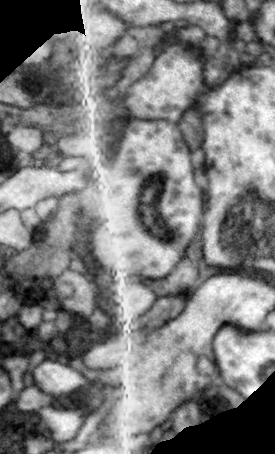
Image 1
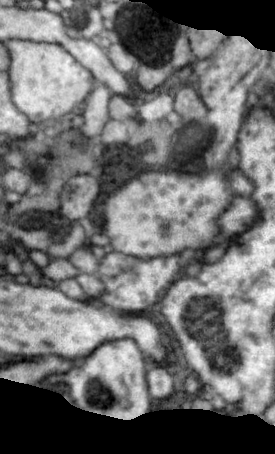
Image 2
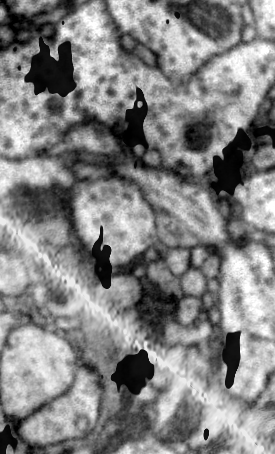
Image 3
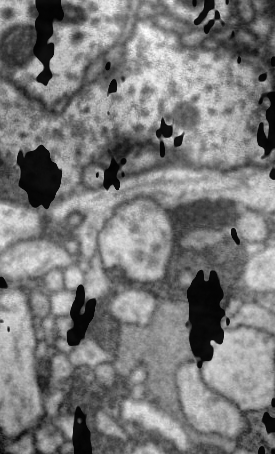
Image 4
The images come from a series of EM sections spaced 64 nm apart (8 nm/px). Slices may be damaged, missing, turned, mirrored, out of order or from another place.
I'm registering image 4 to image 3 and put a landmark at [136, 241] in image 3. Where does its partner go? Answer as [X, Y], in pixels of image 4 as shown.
[115, 257]

